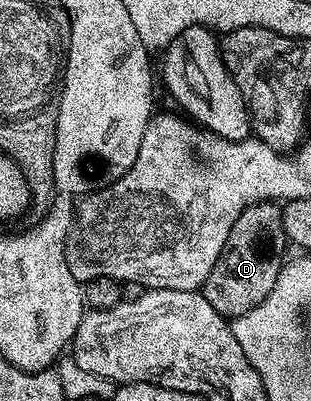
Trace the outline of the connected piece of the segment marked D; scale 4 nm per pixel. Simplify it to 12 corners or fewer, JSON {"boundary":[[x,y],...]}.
{"boundary":[[248,204],[203,285],[220,316],[271,294],[287,247],[281,208]]}

